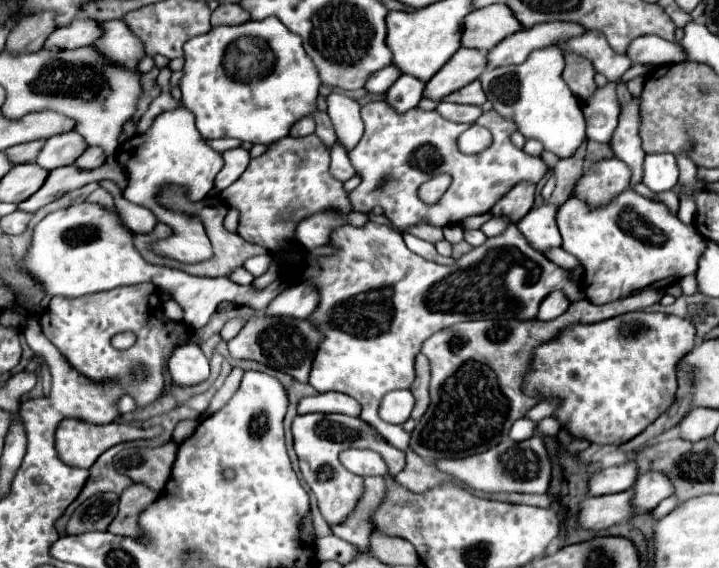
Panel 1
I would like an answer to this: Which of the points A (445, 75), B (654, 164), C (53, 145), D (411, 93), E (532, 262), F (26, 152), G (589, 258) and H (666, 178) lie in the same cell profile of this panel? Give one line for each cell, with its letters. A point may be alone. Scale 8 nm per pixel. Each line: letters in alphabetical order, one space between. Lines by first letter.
A
B H
C
D
E
F
G

